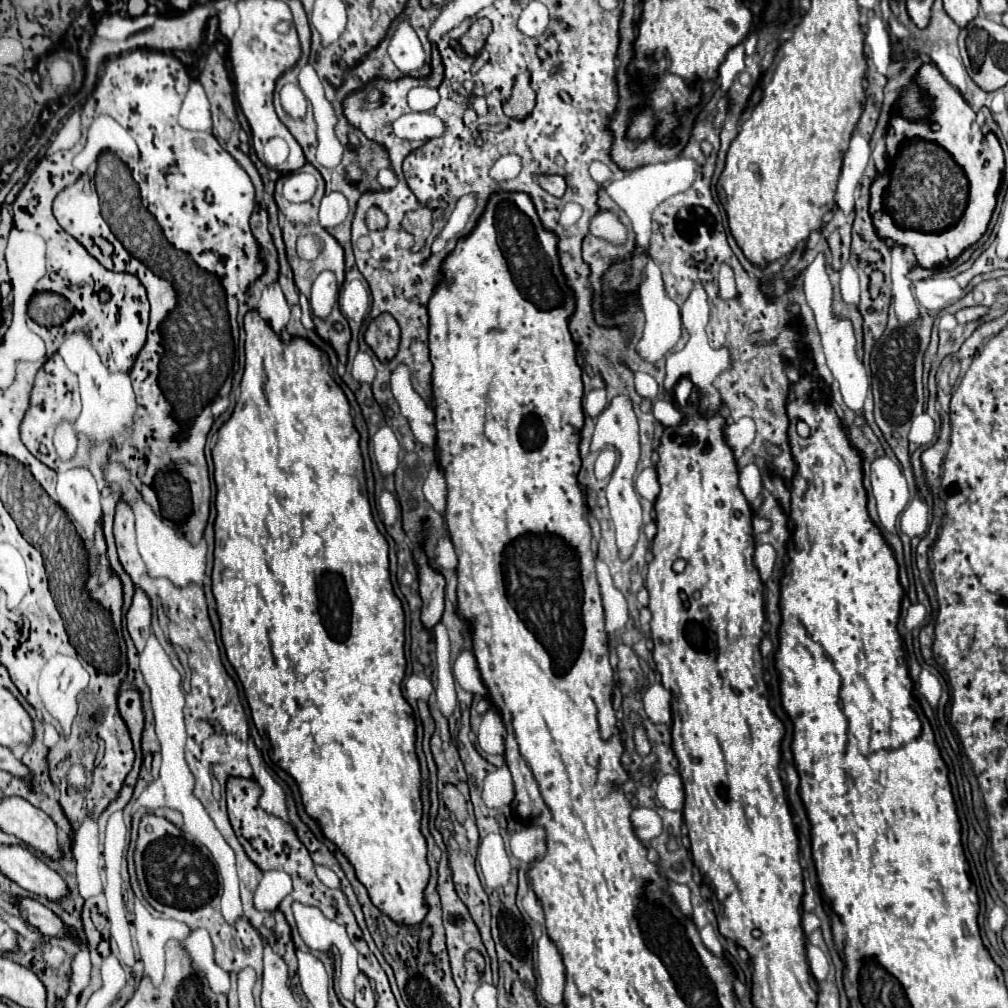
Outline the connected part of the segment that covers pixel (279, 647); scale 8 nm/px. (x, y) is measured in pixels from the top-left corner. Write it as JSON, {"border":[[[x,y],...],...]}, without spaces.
{"border":[[[251,309],[245,315],[245,373],[241,381],[241,397],[231,417],[221,425],[217,445],[213,447],[213,477],[217,485],[215,497],[215,561],[213,561],[213,595],[217,601],[217,613],[221,621],[221,639],[229,663],[235,667],[239,681],[243,683],[247,703],[251,707],[257,729],[265,731],[269,739],[269,757],[283,767],[299,785],[303,805],[311,817],[315,817],[323,829],[323,835],[331,839],[343,855],[355,867],[357,879],[365,885],[373,905],[387,913],[393,921],[415,925],[427,915],[423,901],[423,889],[429,881],[429,865],[425,859],[427,843],[421,835],[421,773],[419,759],[415,755],[415,719],[411,705],[403,699],[401,681],[405,677],[405,613],[397,599],[389,575],[387,541],[379,533],[365,485],[363,457],[359,449],[359,433],[351,419],[351,405],[343,389],[329,375],[329,357],[305,337],[291,337],[285,343],[271,325]]]}

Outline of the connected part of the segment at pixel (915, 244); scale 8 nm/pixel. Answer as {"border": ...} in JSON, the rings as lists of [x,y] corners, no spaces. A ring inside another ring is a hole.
{"border":[[[933,63],[923,65],[919,69],[917,83],[933,97],[935,111],[927,121],[921,121],[921,123],[911,123],[911,121],[905,121],[903,117],[893,117],[885,136],[887,155],[896,157],[899,145],[901,145],[901,141],[905,141],[905,137],[929,137],[929,141],[937,143],[939,147],[945,145],[945,149],[949,149],[949,153],[953,153],[953,161],[957,161],[957,165],[961,165],[961,169],[965,169],[965,177],[969,177],[969,209],[965,209],[965,217],[961,217],[961,221],[957,221],[955,225],[949,225],[947,229],[939,233],[905,229],[895,223],[895,219],[891,217],[889,211],[882,209],[883,193],[890,182],[890,177],[887,174],[878,175],[871,185],[869,212],[873,217],[879,237],[883,237],[891,243],[903,245],[903,247],[909,246],[914,251],[916,262],[921,267],[929,269],[929,267],[949,265],[967,247],[977,243],[983,237],[983,233],[987,231],[987,225],[991,221],[991,213],[997,203],[997,189],[999,189],[1001,173],[1003,173],[1003,149],[993,133],[987,133],[987,135],[981,133],[981,127],[975,121],[975,117],[977,117],[975,111],[965,103],[961,93],[945,81],[945,77],[939,73],[939,69]],[[929,123],[935,123],[937,131],[933,131],[929,127]]]}

